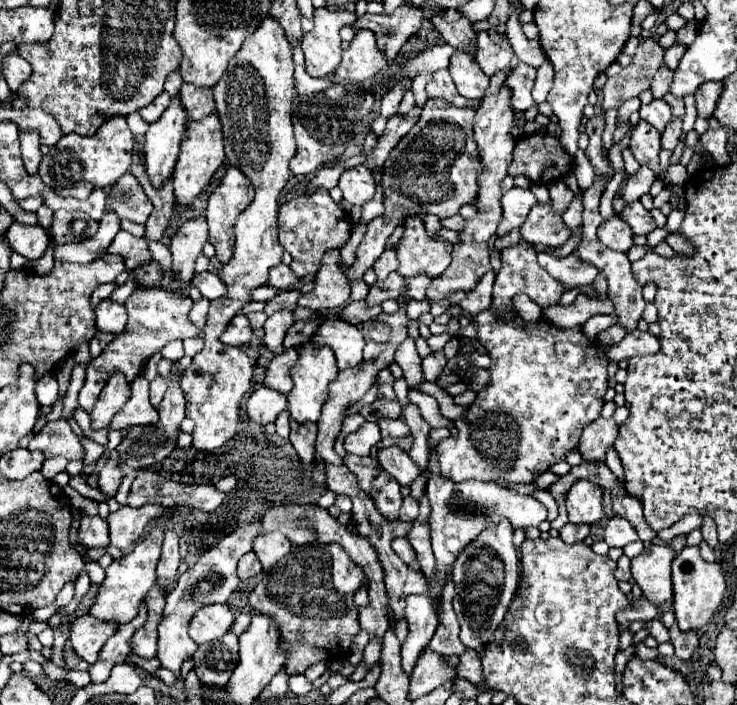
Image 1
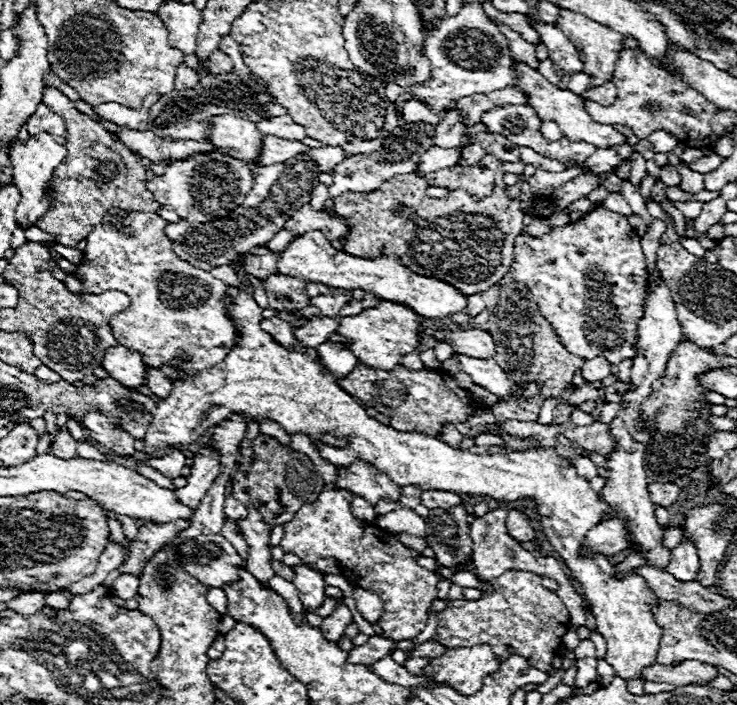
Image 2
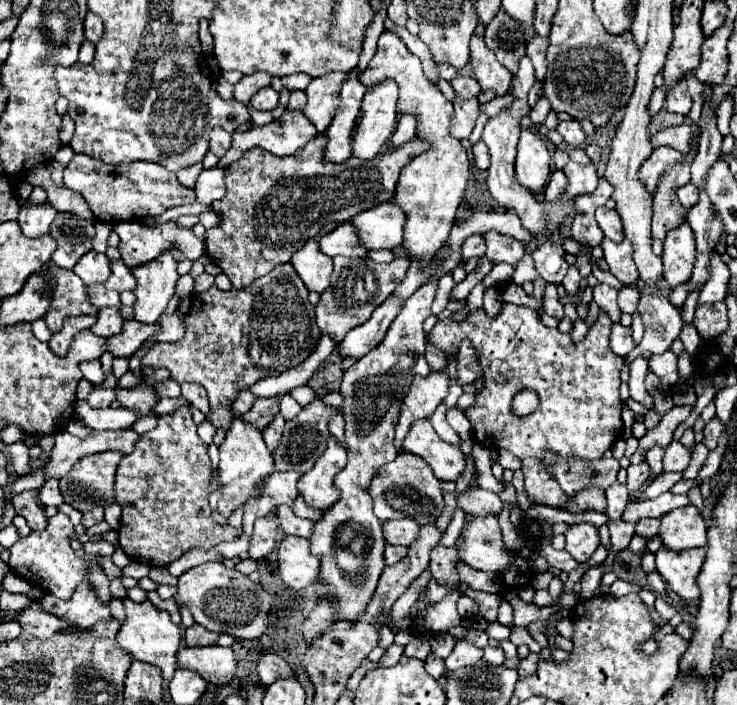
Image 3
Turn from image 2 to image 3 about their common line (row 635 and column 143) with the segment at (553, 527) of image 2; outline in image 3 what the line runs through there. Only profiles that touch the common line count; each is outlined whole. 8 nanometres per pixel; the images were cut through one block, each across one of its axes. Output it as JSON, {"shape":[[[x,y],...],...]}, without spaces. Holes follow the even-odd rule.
{"shape":[[[124,598],[126,608],[126,620],[120,626],[120,632],[116,636],[118,644],[132,654],[132,658],[140,662],[154,664],[162,670],[164,680],[170,680],[176,670],[176,654],[180,646],[180,628],[170,620],[170,614],[166,610],[158,610],[152,602],[132,602],[130,598]]]}

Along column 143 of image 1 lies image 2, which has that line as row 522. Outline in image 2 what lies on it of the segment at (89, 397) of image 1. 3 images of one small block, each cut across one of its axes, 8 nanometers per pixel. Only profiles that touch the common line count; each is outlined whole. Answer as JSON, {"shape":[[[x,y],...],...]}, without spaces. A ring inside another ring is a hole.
{"shape":[[[326,488],[316,502],[304,504],[294,520],[284,524],[280,546],[296,554],[306,564],[316,564],[320,558],[334,558],[342,576],[356,588],[364,588],[382,600],[382,616],[378,618],[384,636],[390,640],[416,638],[428,620],[428,610],[438,600],[436,584],[440,578],[418,566],[420,552],[404,546],[396,534],[378,528],[376,524],[358,520],[350,510],[352,494],[348,490]]]}

